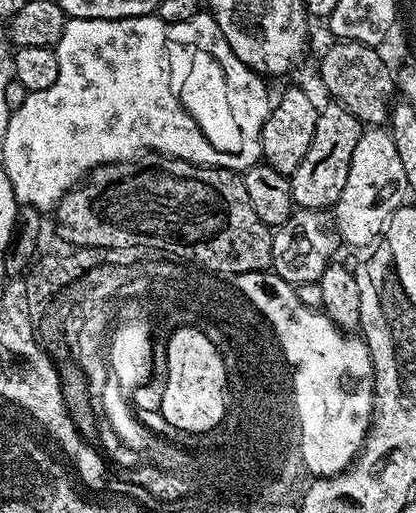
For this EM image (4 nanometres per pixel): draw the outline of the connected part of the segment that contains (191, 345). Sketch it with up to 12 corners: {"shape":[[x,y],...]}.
{"shape":[[194,325],[165,339],[158,414],[206,433],[228,410],[222,355]]}

